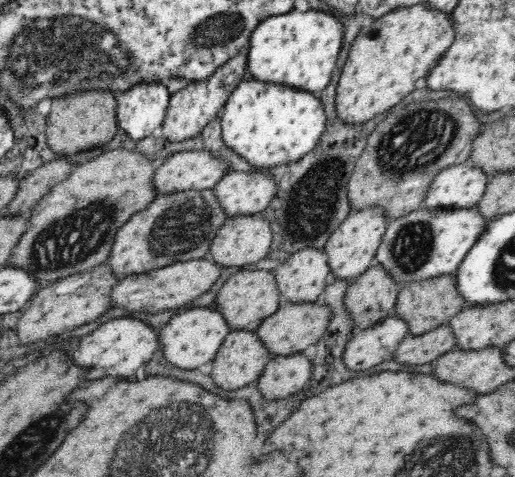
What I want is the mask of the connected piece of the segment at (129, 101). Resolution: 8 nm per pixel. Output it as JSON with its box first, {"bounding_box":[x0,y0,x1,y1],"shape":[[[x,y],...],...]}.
{"bounding_box":[114,82,171,141],"shape":[[[140,82],[127,89],[127,91],[117,91],[114,93],[118,127],[135,141],[158,133],[162,127],[170,102],[171,93],[168,91],[169,87],[170,85],[166,82]]]}

